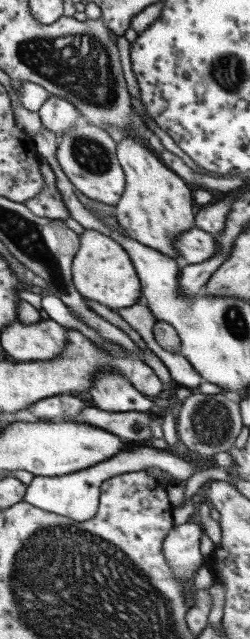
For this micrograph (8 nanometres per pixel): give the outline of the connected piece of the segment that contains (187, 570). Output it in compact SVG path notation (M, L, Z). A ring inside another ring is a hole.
M184 522L167 532L161 544L161 553L177 581L190 583L203 564L199 536L204 533L201 523Z

